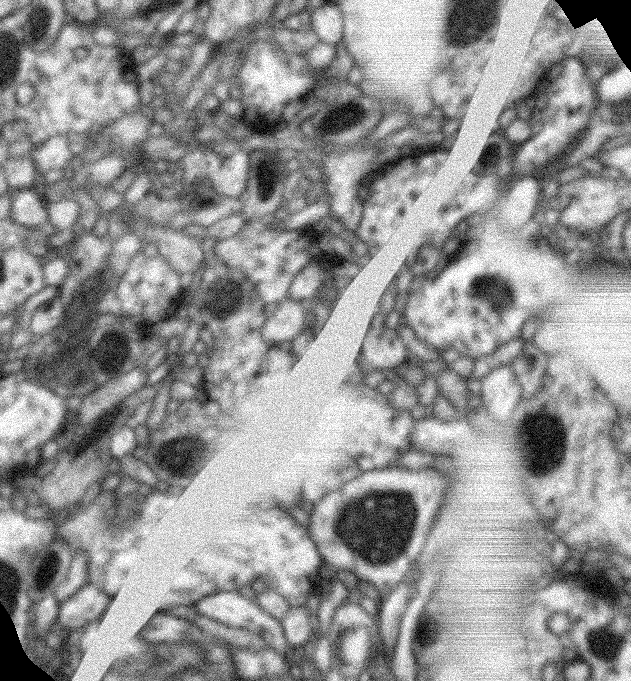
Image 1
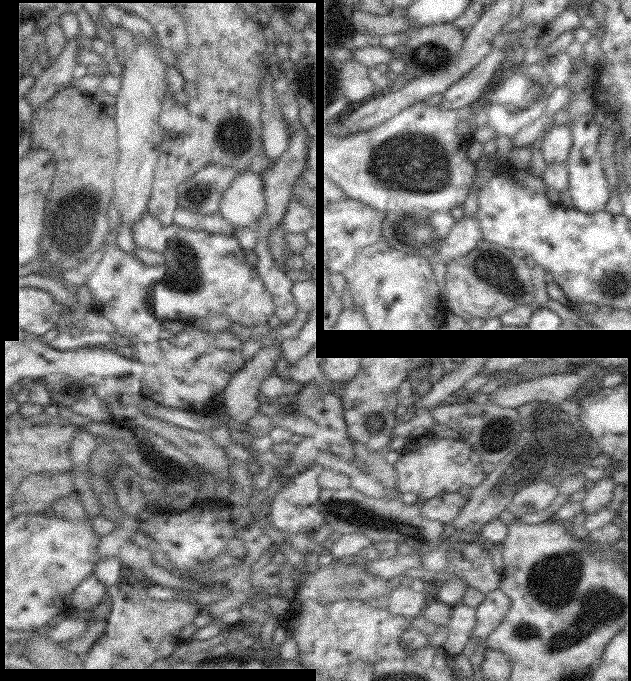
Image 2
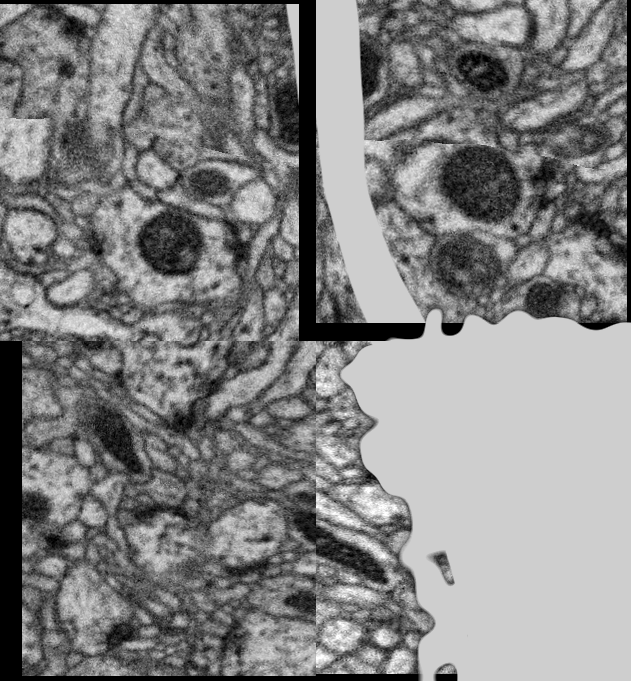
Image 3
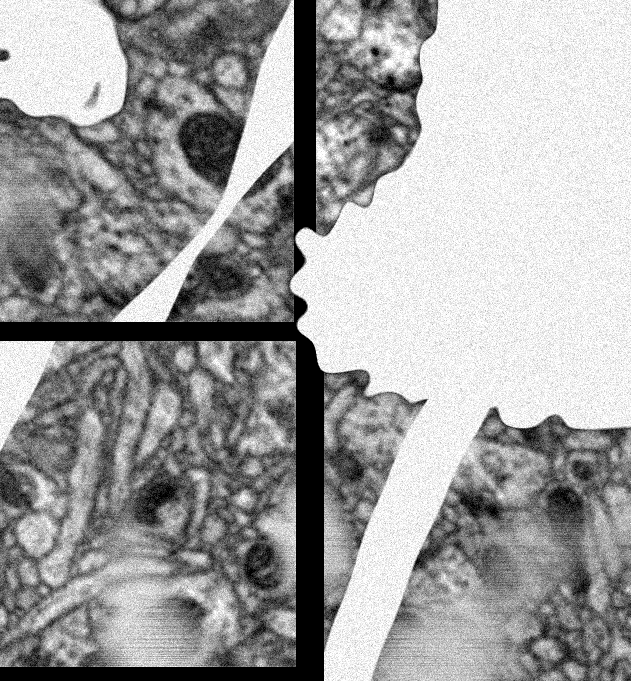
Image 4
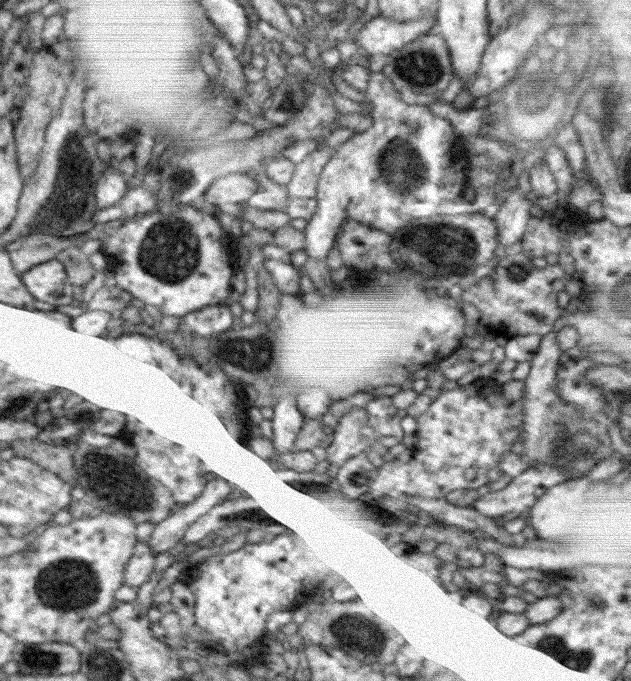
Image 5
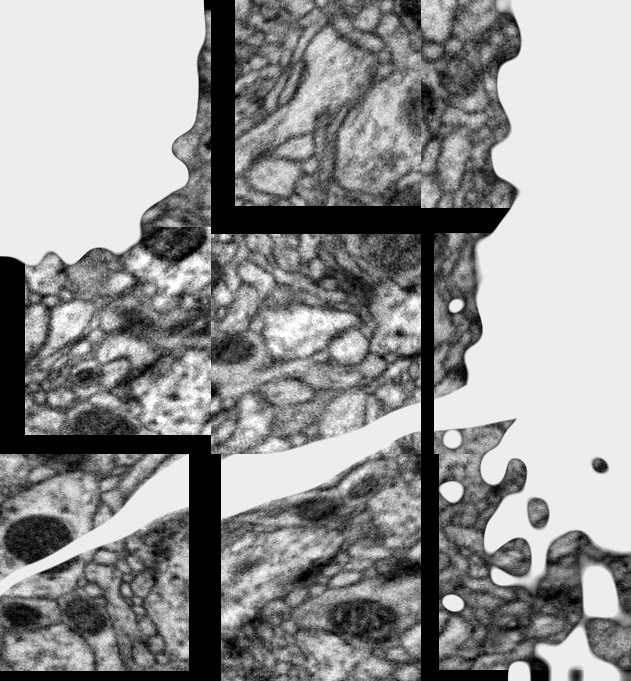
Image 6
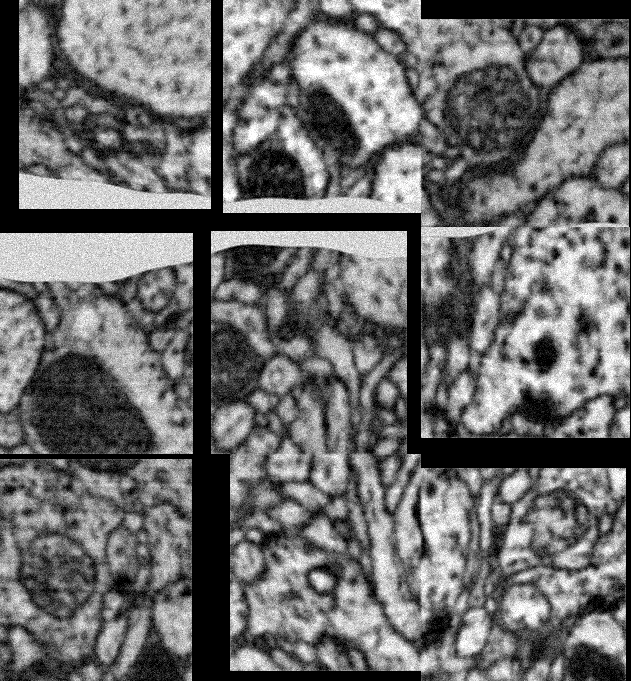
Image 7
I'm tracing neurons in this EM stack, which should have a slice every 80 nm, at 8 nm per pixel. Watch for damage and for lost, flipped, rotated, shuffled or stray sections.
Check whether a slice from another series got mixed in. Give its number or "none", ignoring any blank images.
7

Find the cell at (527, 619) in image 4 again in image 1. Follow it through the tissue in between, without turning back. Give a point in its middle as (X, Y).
(56, 152)

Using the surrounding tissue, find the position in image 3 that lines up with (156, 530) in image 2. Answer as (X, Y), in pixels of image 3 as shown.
(122, 526)

